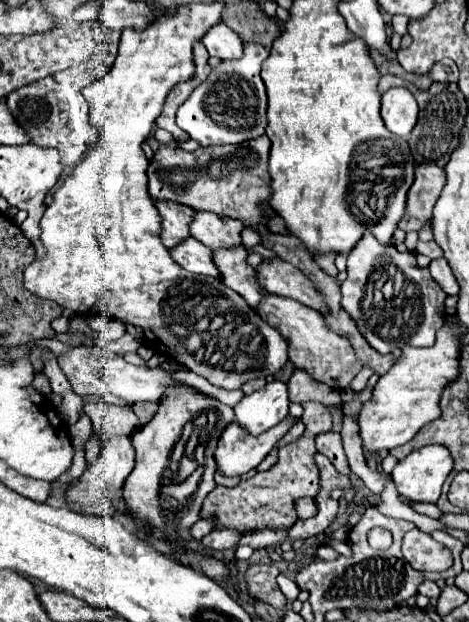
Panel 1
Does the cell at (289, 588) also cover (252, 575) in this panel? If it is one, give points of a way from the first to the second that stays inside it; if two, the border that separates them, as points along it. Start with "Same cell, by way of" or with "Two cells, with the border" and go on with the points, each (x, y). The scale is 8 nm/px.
Two cells, with the border (280, 573), (276, 578), (276, 582), (288, 601)

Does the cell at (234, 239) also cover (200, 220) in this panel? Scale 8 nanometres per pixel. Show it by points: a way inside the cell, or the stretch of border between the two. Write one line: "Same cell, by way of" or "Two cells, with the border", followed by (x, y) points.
Same cell, by way of (233, 240)

